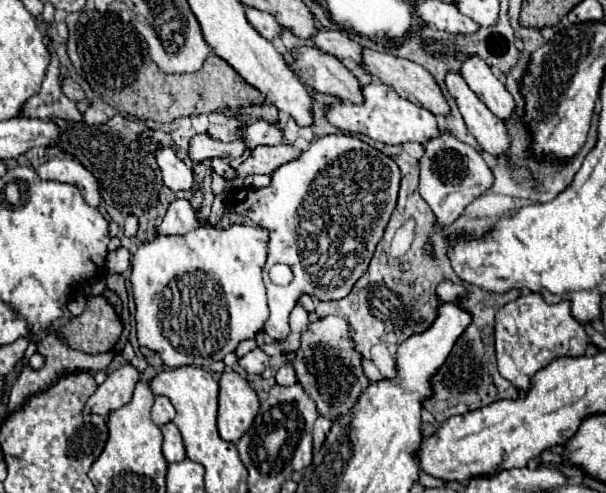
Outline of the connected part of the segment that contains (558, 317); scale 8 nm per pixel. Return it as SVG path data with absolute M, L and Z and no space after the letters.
M522 292L520 298L514 302L508 302L504 308L496 312L496 358L498 358L498 370L500 374L512 382L518 390L526 392L530 388L530 380L536 372L546 368L552 360L562 356L582 356L588 346L588 336L584 326L570 314L570 304L546 304L542 296L532 292Z

